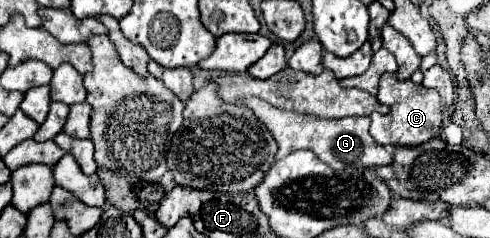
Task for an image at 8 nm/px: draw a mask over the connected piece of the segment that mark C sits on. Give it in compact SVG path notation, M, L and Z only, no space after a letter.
M382 74L376 98L380 104L390 106L390 112L386 116L370 116L370 134L378 144L414 148L438 134L442 122L442 100L436 90L428 90L422 84L414 84L412 80L398 80L396 74Z

